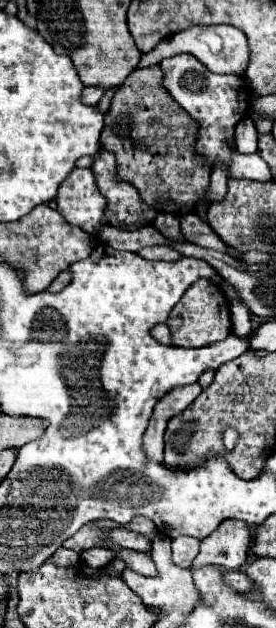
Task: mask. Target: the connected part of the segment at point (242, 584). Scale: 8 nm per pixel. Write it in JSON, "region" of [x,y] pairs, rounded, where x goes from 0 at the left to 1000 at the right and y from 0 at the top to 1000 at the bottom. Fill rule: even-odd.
{"region":[[[812,909],[812,912],[804,912],[804,922],[812,922],[819,932],[833,932],[841,938],[855,938],[855,941],[870,941],[870,944],[877,944],[877,941],[906,941],[906,935],[913,935],[913,932],[906,932],[913,925],[906,925],[877,909]]]}

